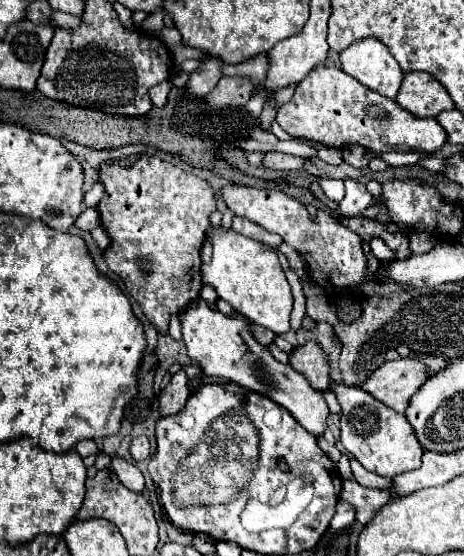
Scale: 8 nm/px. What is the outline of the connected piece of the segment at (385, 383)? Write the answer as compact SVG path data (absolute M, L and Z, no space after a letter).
M400 358L394 362L384 362L380 368L376 368L376 372L372 372L366 382L360 384L360 388L402 414L408 400L426 380L428 368L424 368L424 364L418 364L418 360L412 358Z

